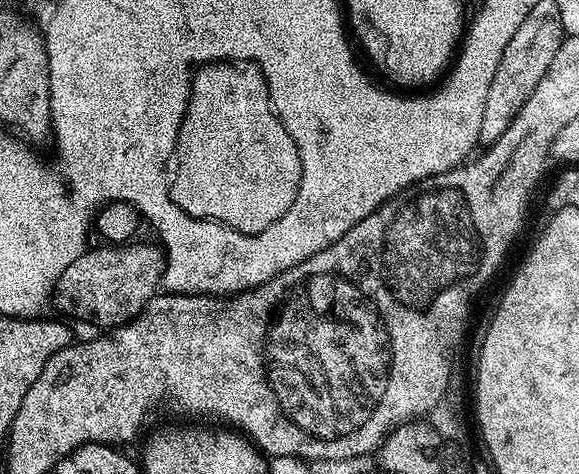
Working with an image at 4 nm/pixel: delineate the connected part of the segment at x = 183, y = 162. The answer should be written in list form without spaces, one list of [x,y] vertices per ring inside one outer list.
[[[210,56],[210,60],[194,60],[190,64],[190,76],[186,76],[186,104],[182,104],[182,116],[178,116],[178,128],[174,128],[174,144],[170,144],[166,160],[162,160],[166,200],[186,220],[214,224],[222,232],[234,232],[242,240],[254,240],[254,236],[270,232],[278,220],[290,216],[290,208],[298,204],[298,192],[302,192],[302,176],[306,176],[302,144],[294,140],[290,124],[278,112],[278,100],[274,100],[266,64],[254,60],[254,56]]]

